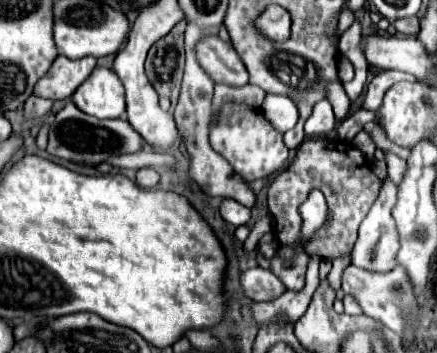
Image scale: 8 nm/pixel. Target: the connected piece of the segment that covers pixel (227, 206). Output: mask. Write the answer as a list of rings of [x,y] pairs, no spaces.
[[[225,198],[225,200],[221,202],[221,206],[219,206],[219,212],[221,212],[223,220],[229,222],[229,224],[233,224],[235,228],[247,224],[249,218],[251,218],[251,210],[245,208],[245,206],[241,206],[241,204],[239,204],[237,200],[233,200],[233,198]]]

